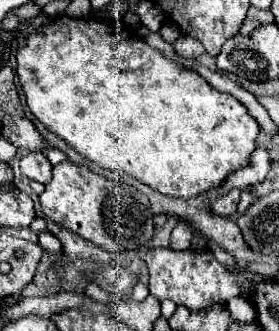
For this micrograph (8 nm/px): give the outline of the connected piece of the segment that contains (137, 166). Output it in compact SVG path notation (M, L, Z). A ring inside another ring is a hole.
M62 16L58 20L54 20L54 24L42 26L36 34L28 36L26 46L20 46L16 52L16 60L18 60L18 78L20 78L20 86L24 90L26 96L26 104L30 108L30 112L36 116L38 122L42 122L50 132L54 132L58 138L66 140L66 144L70 144L78 154L82 154L84 158L88 158L90 162L102 166L102 168L110 168L114 172L124 172L144 184L148 184L150 188L158 190L164 196L172 196L172 198L192 198L198 196L202 192L208 192L212 188L218 188L226 176L242 166L248 164L248 158L252 154L252 150L256 148L256 136L260 134L260 126L258 122L248 114L248 110L230 94L226 92L218 92L216 88L212 88L202 76L198 76L192 70L186 70L174 62L170 62L168 58L164 58L156 48L148 46L142 38L138 38L133 34L126 36L126 29L117 29L110 26L109 21L98 20L95 18L70 18L70 16Z

